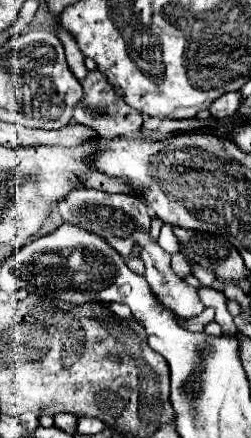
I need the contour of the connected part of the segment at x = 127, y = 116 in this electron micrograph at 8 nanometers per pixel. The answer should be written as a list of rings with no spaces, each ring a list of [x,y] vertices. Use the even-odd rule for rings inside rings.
[[[99,70],[89,72],[87,78],[81,80],[81,84],[85,88],[85,98],[75,108],[75,120],[79,124],[95,128],[97,134],[101,134],[101,138],[105,138],[107,142],[129,132],[139,132],[143,128],[143,114],[137,114],[137,110],[133,110],[131,106],[125,106],[125,102],[121,102],[121,98],[113,94],[113,88]]]

